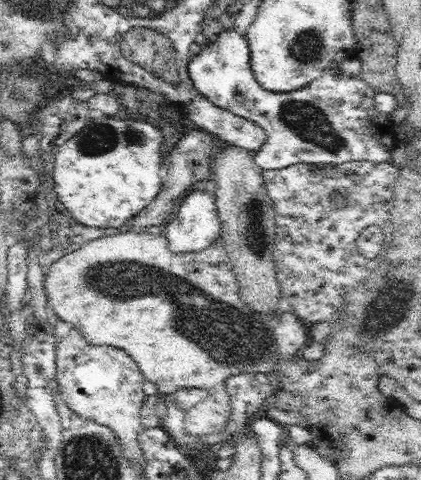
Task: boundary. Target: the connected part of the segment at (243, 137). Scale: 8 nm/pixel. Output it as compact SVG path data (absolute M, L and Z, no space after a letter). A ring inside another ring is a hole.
M203 94L186 105L188 118L196 128L206 130L230 145L255 152L268 142L265 130L254 122L226 109L214 106Z

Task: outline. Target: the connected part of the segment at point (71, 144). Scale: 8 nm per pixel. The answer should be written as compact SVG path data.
M120 114L113 117L100 117L90 119L80 132L67 140L55 154L53 179L54 192L58 194L58 200L62 208L68 208L68 212L86 226L98 226L98 228L118 228L132 216L136 216L144 206L156 198L161 191L164 180L160 179L160 166L162 156L162 133L152 122L140 118L130 118Z

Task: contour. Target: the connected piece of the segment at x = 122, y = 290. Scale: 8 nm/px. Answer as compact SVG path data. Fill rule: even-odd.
M124 232L124 234L114 234L114 236L102 236L102 238L92 240L92 242L84 244L82 248L70 252L70 254L67 253L66 256L55 261L48 270L44 271L44 278L45 291L48 297L48 311L51 315L54 315L55 318L64 323L73 324L73 330L80 331L84 335L84 339L93 346L108 345L124 350L136 362L136 365L142 371L142 375L144 375L144 380L149 380L156 384L158 392L168 395L180 388L205 388L209 392L208 398L205 398L196 406L192 406L183 415L182 421L185 424L186 433L190 434L190 436L200 437L219 434L227 428L232 407L230 407L230 397L228 396L228 391L226 391L225 384L230 376L236 376L244 372L249 372L250 374L258 372L268 374L273 372L280 360L290 361L294 359L296 355L300 355L308 344L307 337L309 332L303 326L303 321L292 310L284 312L280 316L277 316L277 314L274 314L274 316L266 314L265 316L260 314L260 312L254 312L246 302L242 302L238 280L234 271L232 271L232 263L230 263L230 257L228 257L226 249L224 249L222 238L216 239L209 247L201 251L174 253L168 249L168 238L166 238L164 233L155 235ZM178 294L190 294L190 304L194 304L194 306L182 306L180 300L178 300Z

